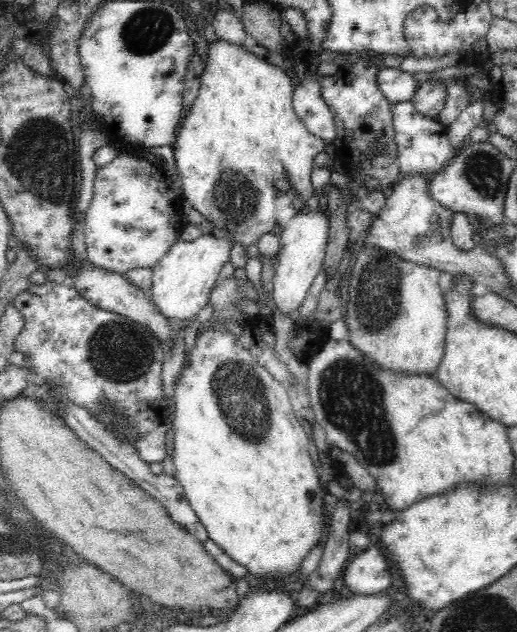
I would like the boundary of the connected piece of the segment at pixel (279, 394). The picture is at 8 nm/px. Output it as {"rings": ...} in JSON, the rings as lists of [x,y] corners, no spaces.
{"rings":[[[203,325],[197,334],[195,346],[189,361],[184,361],[183,367],[174,379],[174,402],[175,416],[173,419],[174,445],[173,462],[176,468],[175,478],[183,487],[185,497],[191,508],[195,511],[200,523],[203,523],[208,537],[230,557],[248,570],[248,573],[256,579],[278,581],[285,577],[294,575],[301,569],[304,557],[312,551],[313,547],[320,541],[323,529],[323,504],[325,491],[320,488],[318,473],[314,469],[314,463],[310,456],[310,448],[313,447],[312,440],[296,419],[288,392],[280,382],[274,380],[272,375],[252,359],[249,351],[246,351],[236,340],[236,336],[224,329]]]}

